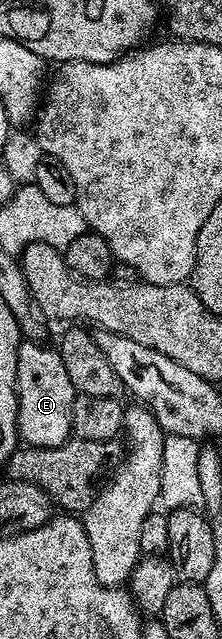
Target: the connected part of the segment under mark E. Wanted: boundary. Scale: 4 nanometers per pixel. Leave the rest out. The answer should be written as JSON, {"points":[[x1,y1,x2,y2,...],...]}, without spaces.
{"points":[[29,339,19,344,16,359,16,387,18,388,18,436,26,445,60,447,65,441,71,440,72,403,76,394,72,387,72,379,68,379,64,359,53,344]]}

